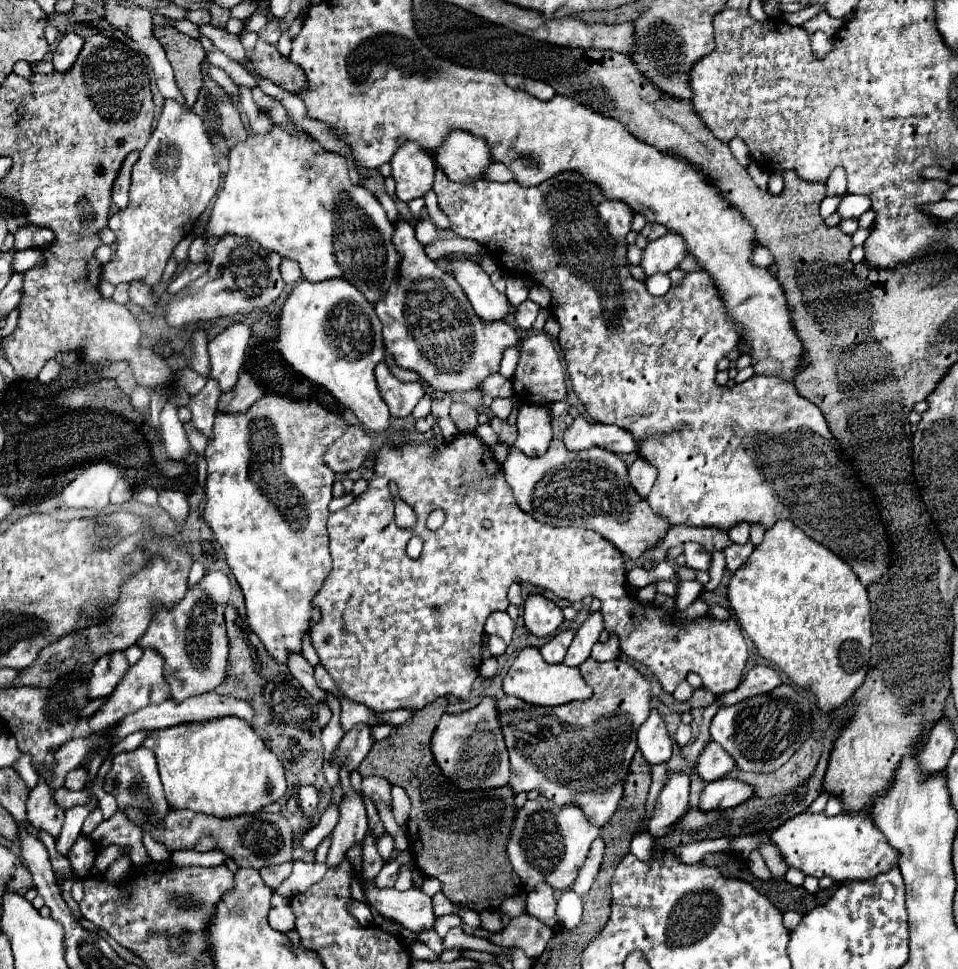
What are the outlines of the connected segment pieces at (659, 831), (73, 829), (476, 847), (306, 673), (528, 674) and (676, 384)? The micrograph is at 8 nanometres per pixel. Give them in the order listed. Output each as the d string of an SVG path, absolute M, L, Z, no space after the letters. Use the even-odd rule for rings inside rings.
M674 773L660 791L654 811L648 819L648 833L654 837L664 837L672 825L676 825L686 811L690 811L690 779L684 773Z
M90 793L90 803L86 805L80 805L80 807L72 807L66 811L66 817L64 817L64 827L62 827L62 833L56 841L56 847L62 855L68 855L70 847L76 843L80 831L82 831L82 823L84 819L98 807L98 797L94 797L94 793Z
M440 697L432 705L412 711L412 719L400 725L390 737L374 743L374 749L358 767L362 777L378 775L392 785L400 785L412 803L408 819L408 835L414 845L410 853L414 863L426 877L442 883L442 893L456 905L476 913L498 909L504 899L522 891L520 877L514 873L506 845L516 817L512 789L500 787L492 791L460 791L448 783L436 763L428 765L430 737L436 723L446 713L448 699Z
M292 653L290 661L288 661L288 669L290 669L292 677L316 699L316 703L328 703L328 693L316 685L314 667L302 655Z
M526 647L524 651L520 651L520 655L512 663L508 675L504 677L502 687L504 687L506 695L514 695L526 703L544 705L544 707L566 705L570 701L586 701L592 697L592 689L584 681L578 667L568 667L564 663L548 665L536 647Z
M438 169L436 181L434 181L434 191L438 195L440 209L452 221L452 231L458 237L468 237L468 239L482 243L486 247L486 251L490 251L490 255L494 255L498 259L498 265L502 271L506 271L506 275L512 275L512 273L528 275L528 277L532 275L532 279L536 283L542 283L544 287L548 287L548 291L552 293L552 313L558 317L558 323L562 327L558 343L566 353L564 359L568 365L568 373L570 373L574 391L580 397L580 401L584 403L588 415L596 423L606 423L606 425L610 423L610 425L628 429L636 437L636 441L640 443L640 455L658 467L660 475L658 475L658 479L650 491L650 497L648 497L648 503L652 505L652 509L656 513L664 515L672 525L680 525L680 523L710 525L710 527L720 527L726 531L738 523L762 525L764 529L770 529L780 519L790 519L790 521L798 519L798 527L808 537L812 537L814 541L818 541L820 545L824 545L832 553L836 553L840 559L844 559L852 567L852 571L858 575L858 579L862 581L864 587L870 587L870 583L878 581L888 571L890 557L892 557L888 533L880 521L878 511L874 511L872 495L858 481L848 457L844 455L838 441L830 433L822 411L812 401L800 397L792 383L788 385L782 379L778 381L778 377L754 375L746 383L734 385L732 389L716 385L716 365L722 357L737 347L739 334L737 326L728 317L726 307L724 307L714 283L710 281L710 277L706 277L704 271L688 273L680 285L672 285L670 291L662 297L650 295L642 281L632 279L632 275L628 271L630 265L626 259L626 247L628 247L626 235L630 231L630 223L632 223L634 215L630 213L626 203L604 199L602 191L596 185L588 183L578 173L560 173L554 179L540 183L538 187L522 187L518 183L494 183L494 181L486 181L486 179L476 181L476 183L454 183L442 173L442 169Z

